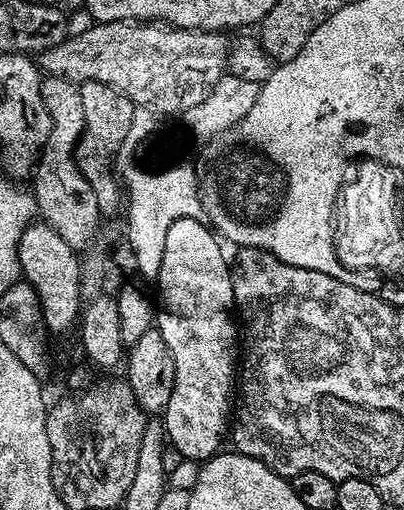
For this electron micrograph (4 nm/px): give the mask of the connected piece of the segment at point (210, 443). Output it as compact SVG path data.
M195 216L174 221L165 236L164 258L157 279L159 292L163 295L163 308L171 315L171 321L162 325L161 331L171 350L171 357L175 359L175 385L165 409L165 436L185 460L196 462L210 460L224 447L229 432L229 417L233 412L233 389L237 384L237 320L233 315L236 306L231 281L233 268L229 260L223 257L224 245L220 237L208 228Z

